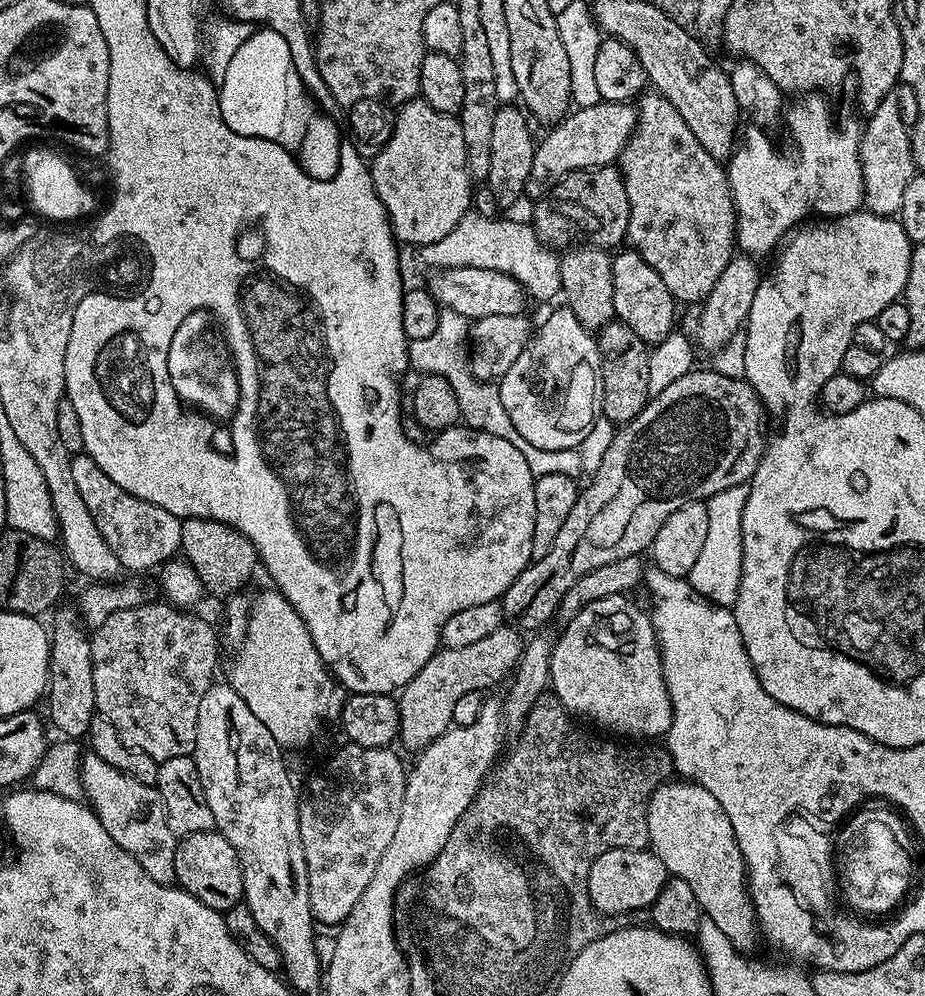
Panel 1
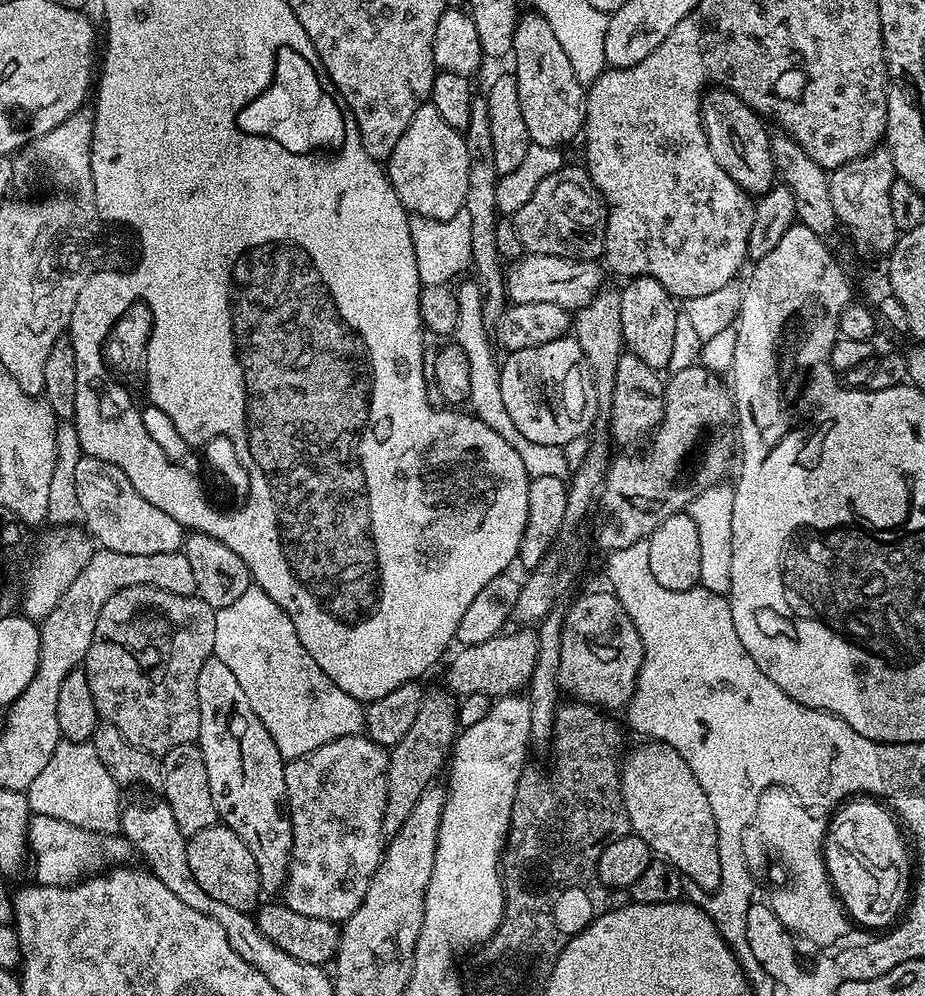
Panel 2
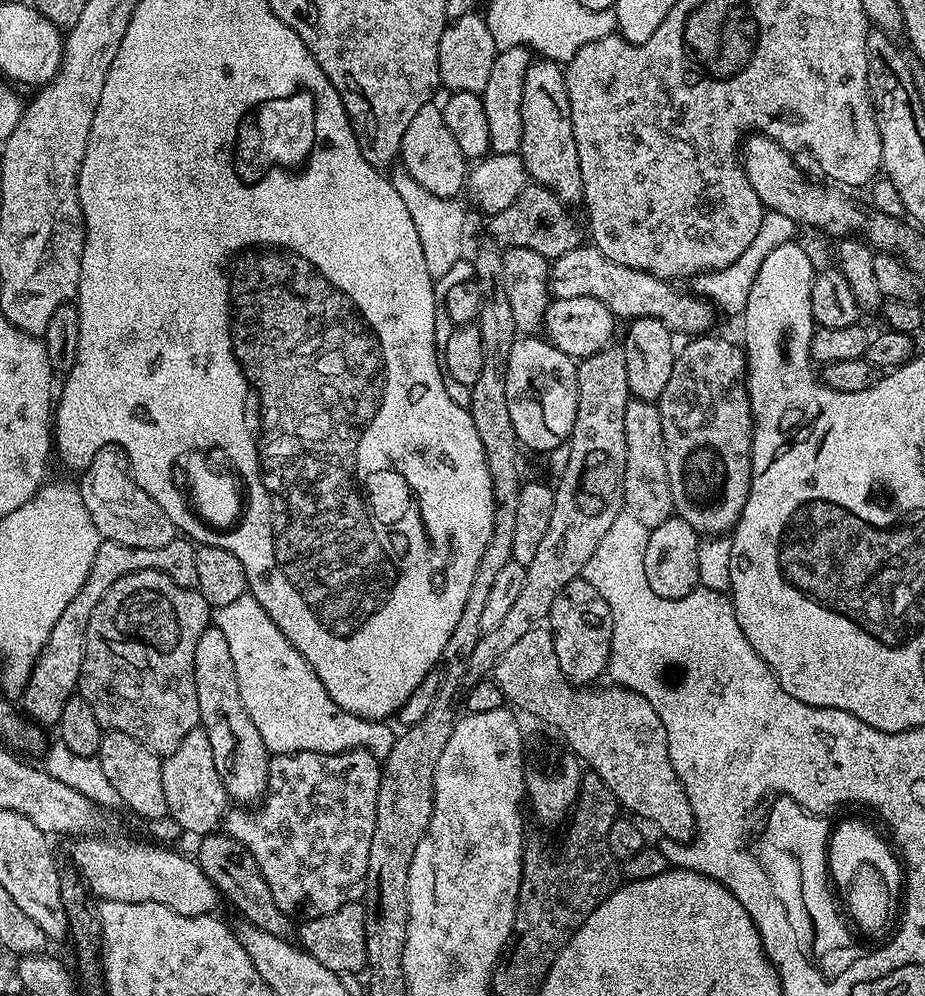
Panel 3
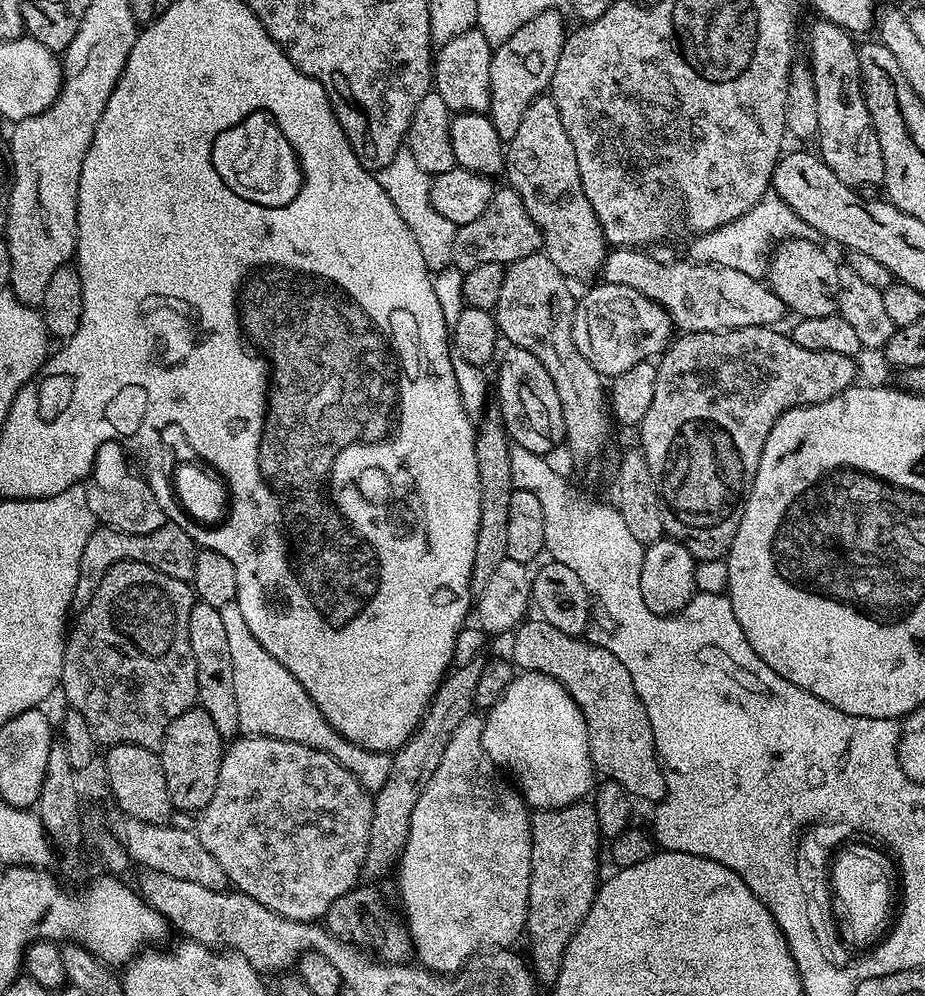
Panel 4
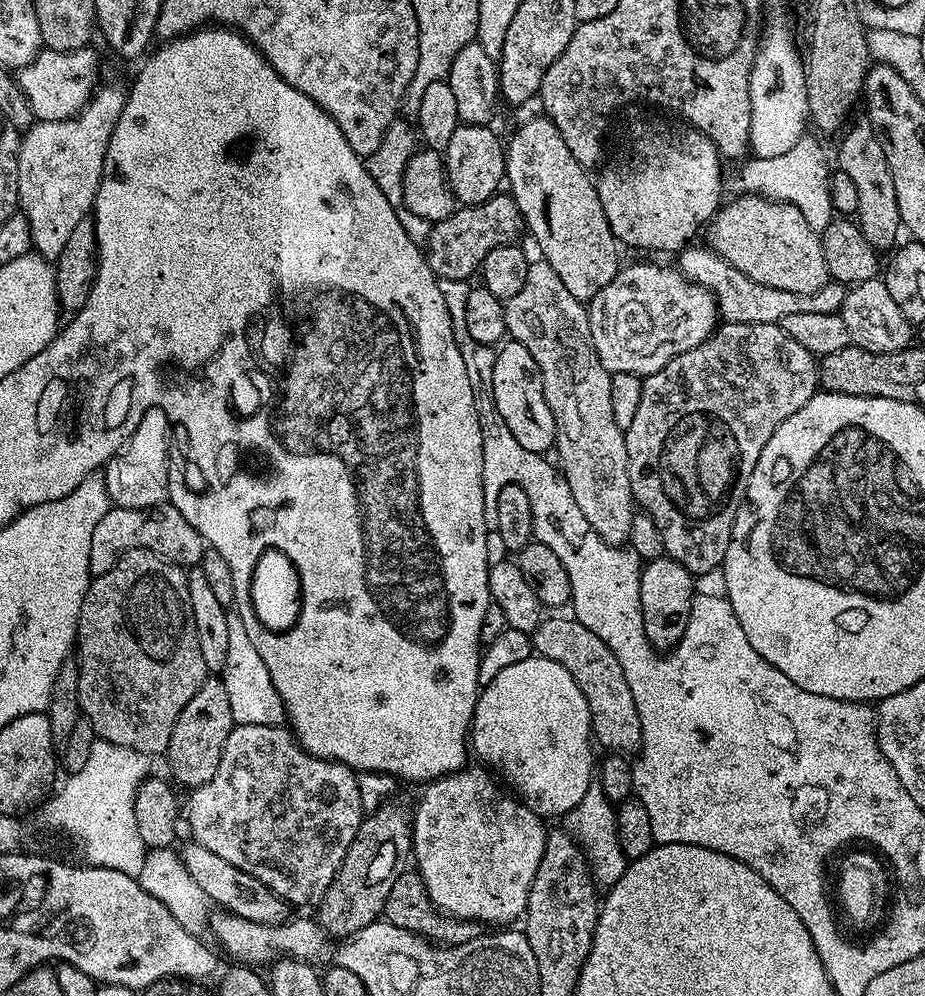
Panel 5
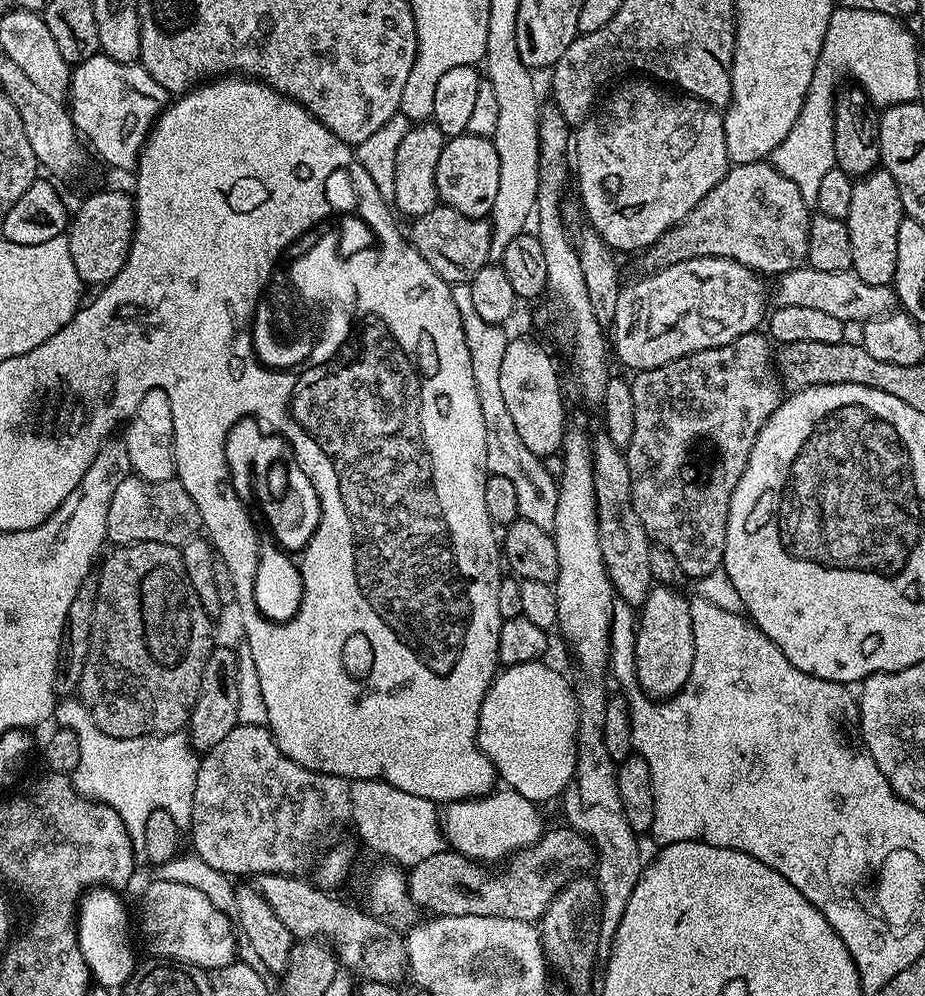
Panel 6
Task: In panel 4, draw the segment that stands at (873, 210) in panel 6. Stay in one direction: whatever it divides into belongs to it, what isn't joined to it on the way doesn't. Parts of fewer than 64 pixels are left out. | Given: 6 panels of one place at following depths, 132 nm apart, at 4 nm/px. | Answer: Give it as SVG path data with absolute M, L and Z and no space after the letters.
M820 18L812 28L812 81L816 87L818 110L818 155L834 174L851 188L884 183L882 150L864 101L858 66L858 44L853 33Z

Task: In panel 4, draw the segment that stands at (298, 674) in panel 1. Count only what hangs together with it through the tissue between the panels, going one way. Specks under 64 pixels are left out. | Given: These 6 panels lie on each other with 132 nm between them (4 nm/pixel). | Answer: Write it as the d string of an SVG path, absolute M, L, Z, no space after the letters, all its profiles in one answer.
M235 602L220 608L222 622L228 635L230 658L234 662L234 699L238 702L238 722L240 732L249 736L269 736L286 742L298 742L302 746L310 746L314 750L322 750L330 754L364 787L368 793L375 794L382 790L386 778L390 775L391 755L387 752L366 750L338 734L324 721L324 715L314 706L310 694L302 690L302 682L273 658L266 654L250 634L250 626L246 626L246 618L242 618L242 610L238 610Z

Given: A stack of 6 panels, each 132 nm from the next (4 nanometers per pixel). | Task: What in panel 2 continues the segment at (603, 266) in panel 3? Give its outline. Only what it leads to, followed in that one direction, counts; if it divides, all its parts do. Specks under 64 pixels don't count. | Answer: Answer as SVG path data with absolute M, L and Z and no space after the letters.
M524 254L507 269L506 295L514 304L554 302L569 310L581 308L602 287L601 265L594 260L571 260L546 254Z

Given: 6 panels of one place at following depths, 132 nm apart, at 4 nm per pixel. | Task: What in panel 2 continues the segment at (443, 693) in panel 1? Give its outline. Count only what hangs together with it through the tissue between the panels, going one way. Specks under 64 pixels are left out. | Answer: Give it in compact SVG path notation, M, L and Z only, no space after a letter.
M520 626L517 629L517 632L505 630L486 642L478 642L478 646L461 647L460 653L453 658L452 665L448 668L447 691L460 696L486 694L499 698L515 696L521 690L527 689L538 646L535 631L531 627Z

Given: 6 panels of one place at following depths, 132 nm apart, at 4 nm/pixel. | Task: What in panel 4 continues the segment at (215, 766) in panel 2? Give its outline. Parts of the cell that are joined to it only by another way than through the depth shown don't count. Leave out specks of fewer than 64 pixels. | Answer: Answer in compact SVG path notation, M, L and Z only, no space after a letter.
M193 603L190 610L190 650L194 650L194 666L198 674L196 699L199 707L204 708L206 714L210 714L221 738L235 737L240 732L240 723L238 722L238 702L234 699L234 662L230 658L228 635L226 635L220 609L209 604Z

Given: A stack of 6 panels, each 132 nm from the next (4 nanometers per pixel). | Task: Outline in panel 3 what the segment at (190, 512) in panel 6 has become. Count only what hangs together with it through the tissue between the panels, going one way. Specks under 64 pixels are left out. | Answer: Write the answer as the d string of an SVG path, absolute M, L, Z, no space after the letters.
M187 538L171 540L168 545L158 546L154 550L122 546L118 542L101 539L98 554L94 554L94 566L90 566L90 574L86 574L82 590L74 594L74 599L66 606L66 610L62 610L58 622L54 622L54 630L50 630L50 638L46 638L46 646L42 646L32 667L32 673L22 693L23 715L40 726L59 725L62 706L66 706L68 699L78 692L82 658L86 658L86 626L90 626L90 614L94 614L94 606L102 602L102 594L106 594L106 590L110 590L110 586L114 586L118 578L142 570L154 570L169 576L178 586L195 588L198 582L196 550L197 545Z

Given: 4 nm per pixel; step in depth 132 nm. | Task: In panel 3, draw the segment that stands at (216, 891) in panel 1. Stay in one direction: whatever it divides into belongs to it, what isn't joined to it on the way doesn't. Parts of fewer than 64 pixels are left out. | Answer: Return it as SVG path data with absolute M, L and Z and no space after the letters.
M209 834L199 841L200 849L194 853L194 859L200 869L210 878L210 882L219 890L221 897L228 900L241 912L247 923L254 925L258 930L266 930L266 934L274 934L274 938L292 940L294 936L294 924L290 921L289 913L283 912L274 902L274 894L270 894L270 886L266 886L266 880L262 878L262 872L258 870L258 862L234 838L226 834Z

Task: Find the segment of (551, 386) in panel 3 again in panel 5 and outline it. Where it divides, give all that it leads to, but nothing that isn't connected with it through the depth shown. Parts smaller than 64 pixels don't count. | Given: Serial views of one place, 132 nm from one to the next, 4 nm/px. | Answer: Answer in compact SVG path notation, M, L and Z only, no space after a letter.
M509 339L499 345L492 371L492 393L498 414L502 414L502 422L510 426L510 434L514 434L515 440L526 446L526 450L542 453L547 447L556 443L556 423L554 414L550 414L550 406L546 406L546 394L542 390L542 374L538 370L538 362L530 355L530 350L522 346L517 340Z

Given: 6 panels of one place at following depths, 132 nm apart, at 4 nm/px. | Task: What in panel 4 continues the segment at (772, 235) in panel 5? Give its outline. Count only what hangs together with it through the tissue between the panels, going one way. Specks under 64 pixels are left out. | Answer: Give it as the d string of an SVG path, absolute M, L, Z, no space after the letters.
M783 240L776 244L767 262L766 283L778 298L782 298L785 309L789 313L797 312L800 318L826 318L838 312L838 264L832 261L828 252L823 252L821 245L808 240Z

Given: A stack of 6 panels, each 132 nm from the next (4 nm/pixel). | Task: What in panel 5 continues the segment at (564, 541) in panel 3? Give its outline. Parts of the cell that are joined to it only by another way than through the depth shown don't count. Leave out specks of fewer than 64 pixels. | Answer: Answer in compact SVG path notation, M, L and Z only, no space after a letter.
M385 802L361 819L358 834L354 834L354 842L350 842L350 850L346 850L346 858L342 858L338 874L334 874L334 882L330 882L326 894L319 900L318 923L329 937L353 936L358 930L381 919L384 903L390 894L390 886L394 886L396 879L409 867L412 860L412 816L409 805L407 808L404 804L396 803Z

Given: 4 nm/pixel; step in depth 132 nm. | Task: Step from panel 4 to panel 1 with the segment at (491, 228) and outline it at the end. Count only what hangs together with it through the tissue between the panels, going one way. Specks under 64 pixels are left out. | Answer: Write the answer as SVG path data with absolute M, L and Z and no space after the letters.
M610 164L601 168L588 168L585 172L571 172L566 178L558 181L547 194L535 201L533 208L536 209L532 212L530 223L536 229L542 243L553 250L567 249L577 239L576 232L585 241L594 242L597 248L616 250L625 243L628 234L630 198L626 198L626 182L619 167Z

